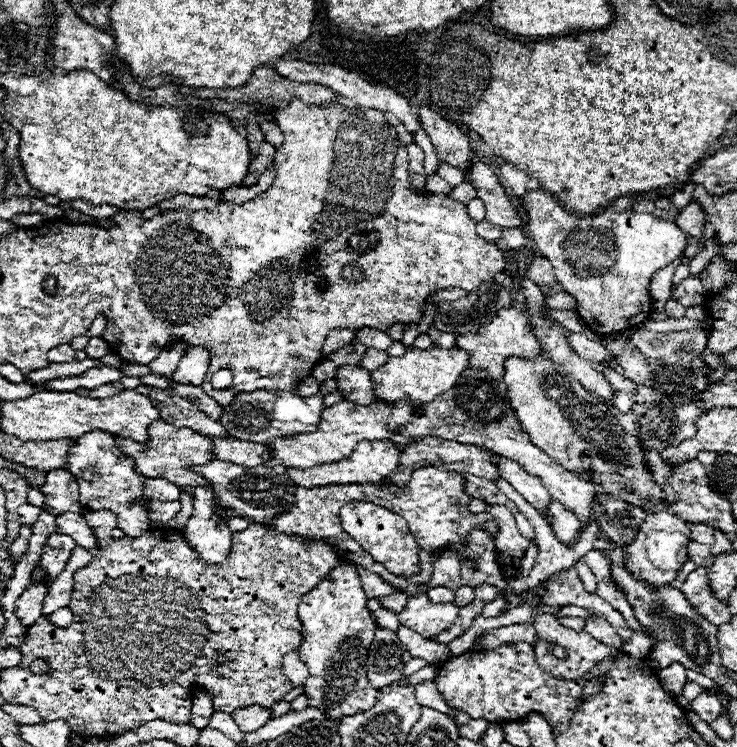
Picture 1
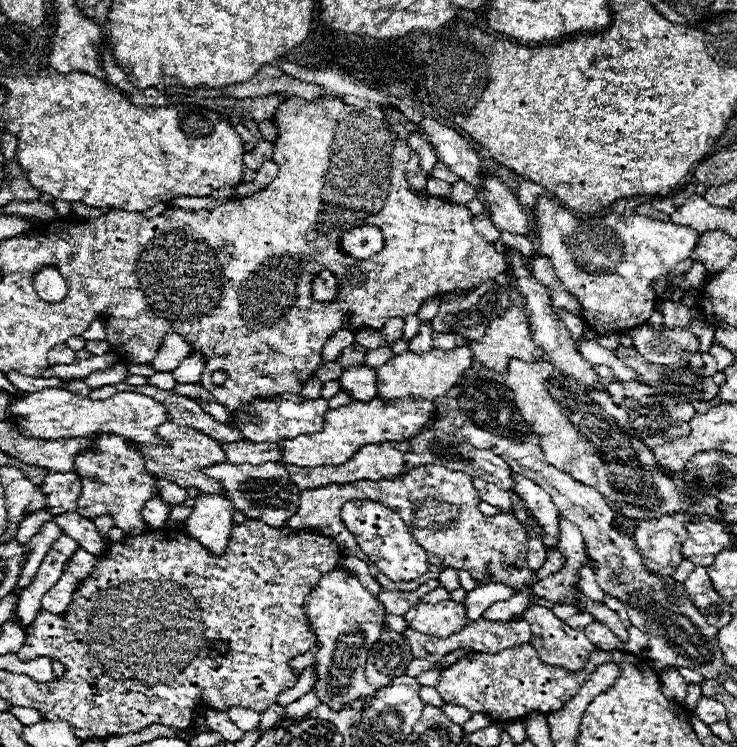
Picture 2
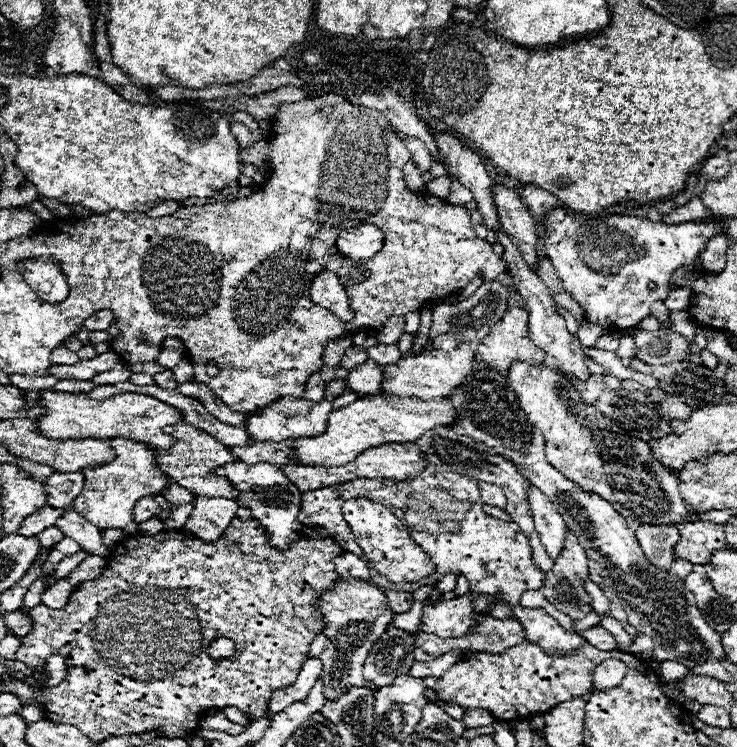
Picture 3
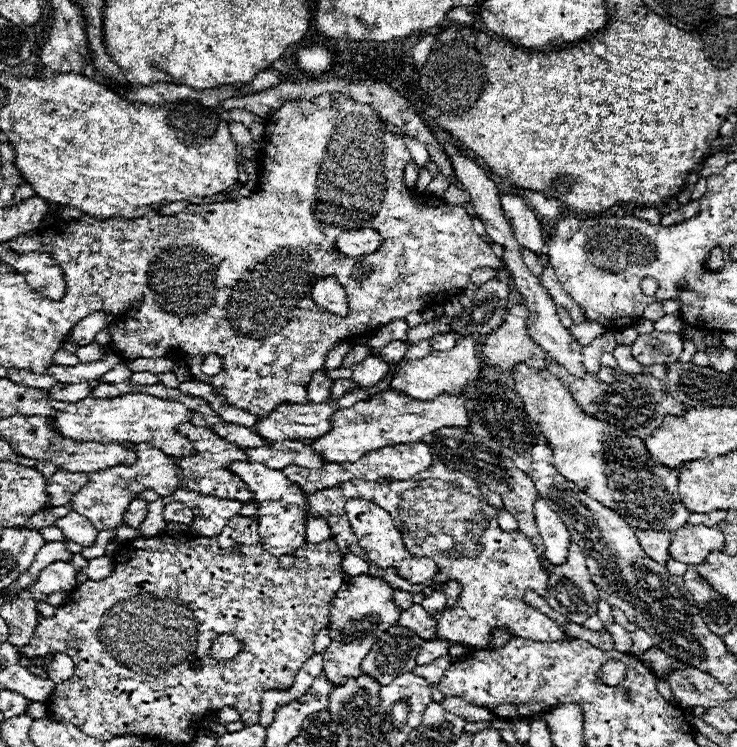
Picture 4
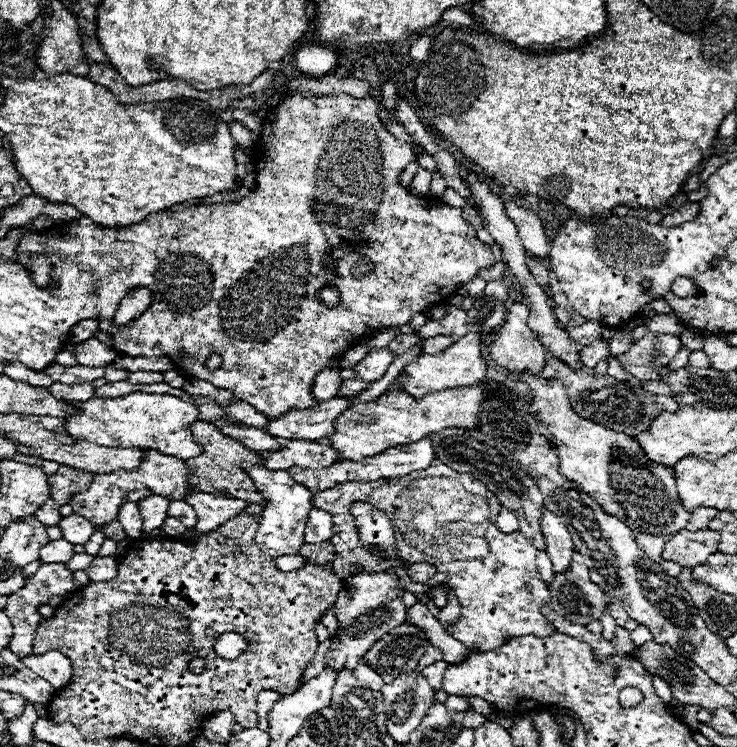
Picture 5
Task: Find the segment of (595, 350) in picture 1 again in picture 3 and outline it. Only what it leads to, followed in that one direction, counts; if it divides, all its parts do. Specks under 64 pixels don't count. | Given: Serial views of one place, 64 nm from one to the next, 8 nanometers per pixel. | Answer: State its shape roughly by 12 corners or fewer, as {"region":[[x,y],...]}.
{"region":[[584,348],[618,380],[633,380],[647,388],[659,387],[652,376],[624,368],[616,352]]}

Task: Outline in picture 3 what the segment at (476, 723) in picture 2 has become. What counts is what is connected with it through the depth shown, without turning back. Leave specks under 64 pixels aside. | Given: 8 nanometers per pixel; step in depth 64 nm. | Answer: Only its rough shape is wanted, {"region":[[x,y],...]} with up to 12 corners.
{"region":[[468,710],[466,728],[488,726],[494,716],[484,710]]}

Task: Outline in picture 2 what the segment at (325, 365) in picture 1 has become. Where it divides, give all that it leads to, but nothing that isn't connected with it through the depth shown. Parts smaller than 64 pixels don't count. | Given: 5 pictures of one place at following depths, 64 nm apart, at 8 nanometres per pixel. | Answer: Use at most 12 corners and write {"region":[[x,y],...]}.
{"region":[[324,362],[314,372],[322,382],[338,380],[342,366],[338,362]]}

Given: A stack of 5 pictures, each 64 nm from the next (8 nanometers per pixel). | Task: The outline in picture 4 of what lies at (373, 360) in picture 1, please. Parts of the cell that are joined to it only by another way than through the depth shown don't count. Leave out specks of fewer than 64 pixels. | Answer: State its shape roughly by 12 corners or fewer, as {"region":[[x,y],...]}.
{"region":[[400,340],[370,350],[388,364],[404,358],[408,346]]}

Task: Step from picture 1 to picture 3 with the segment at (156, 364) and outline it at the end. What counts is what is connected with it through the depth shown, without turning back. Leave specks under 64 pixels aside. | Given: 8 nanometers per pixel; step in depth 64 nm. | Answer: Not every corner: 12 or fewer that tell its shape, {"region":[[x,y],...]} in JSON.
{"region":[[166,338],[156,362],[166,370],[182,362],[186,346],[178,338]]}

